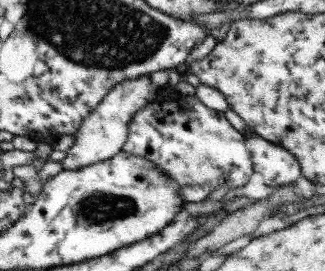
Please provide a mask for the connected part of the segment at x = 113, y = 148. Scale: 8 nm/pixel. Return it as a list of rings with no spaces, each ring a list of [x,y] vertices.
[[[149,75],[141,76],[133,80],[125,80],[122,84],[117,84],[101,99],[89,114],[81,119],[75,132],[75,142],[66,150],[65,157],[61,159],[62,170],[77,170],[97,161],[107,160],[115,153],[118,153],[127,140],[127,124],[133,116],[135,110],[141,110],[145,104],[157,98],[156,89],[152,87]]]

